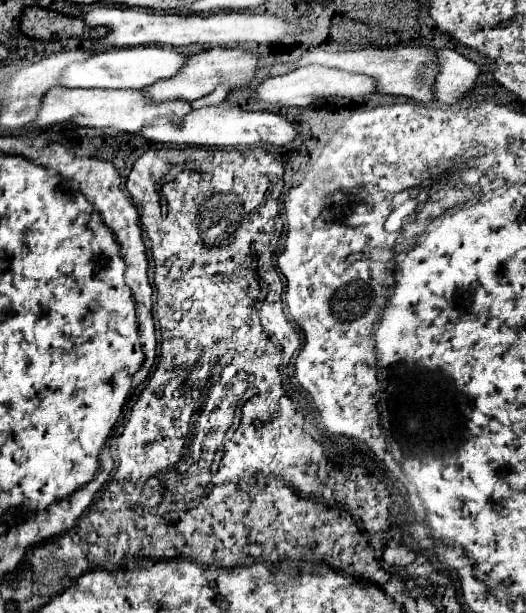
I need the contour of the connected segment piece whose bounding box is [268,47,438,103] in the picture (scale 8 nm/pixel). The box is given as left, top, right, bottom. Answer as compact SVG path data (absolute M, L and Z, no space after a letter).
M402 47L402 49L364 49L364 51L324 51L324 49L310 49L304 53L304 59L296 63L276 63L268 67L268 75L284 75L292 69L304 67L304 65L326 65L326 67L336 67L344 69L350 73L364 73L372 75L378 83L378 93L386 95L404 95L410 97L418 103L432 103L434 97L434 79L436 79L436 49L430 47Z

